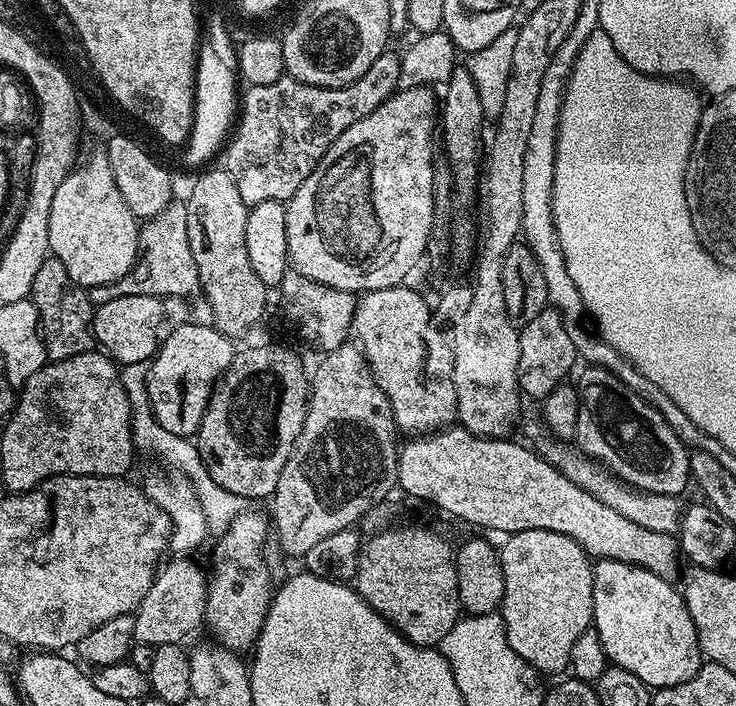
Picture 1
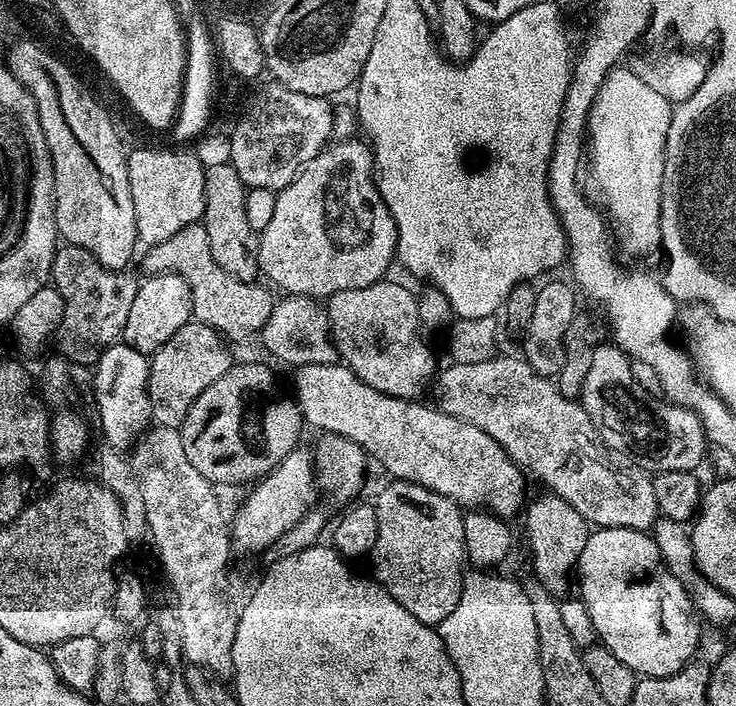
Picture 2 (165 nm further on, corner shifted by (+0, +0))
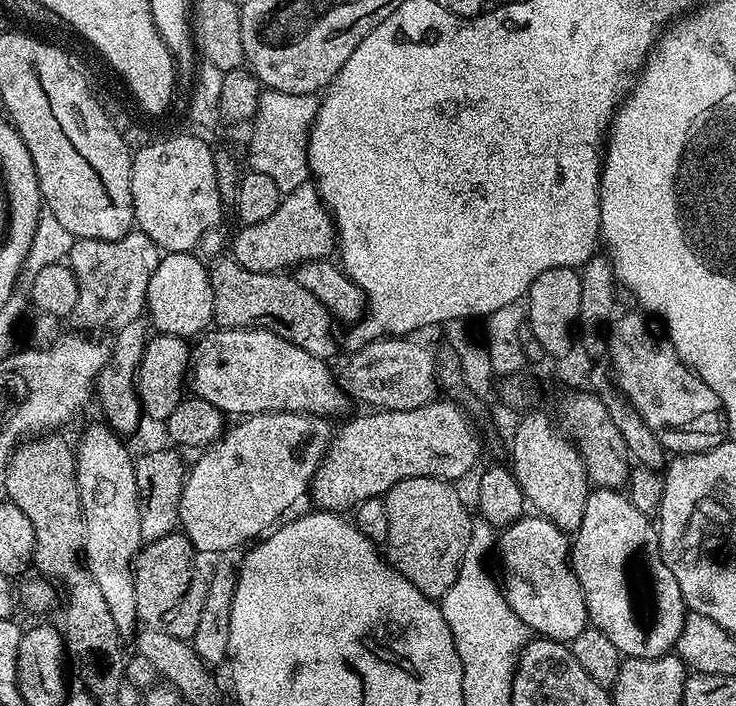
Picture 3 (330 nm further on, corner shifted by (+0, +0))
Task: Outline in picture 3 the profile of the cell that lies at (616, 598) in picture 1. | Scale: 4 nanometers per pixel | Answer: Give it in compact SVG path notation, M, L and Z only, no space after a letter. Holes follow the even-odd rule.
M615 488L589 491L582 526L570 544L570 563L586 598L591 627L604 631L606 638L618 646L621 657L658 658L675 649L686 615L682 590L678 590L678 582L674 582L674 574L670 574L670 566L666 566L660 553L657 525L634 507L623 491Z

